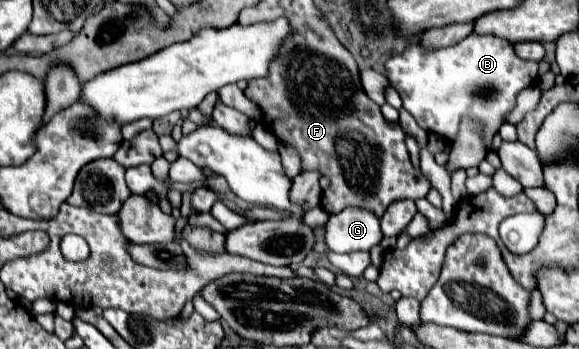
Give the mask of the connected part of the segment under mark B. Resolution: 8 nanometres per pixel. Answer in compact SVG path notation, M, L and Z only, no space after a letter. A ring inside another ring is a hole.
M468 35L460 43L452 47L444 47L442 51L422 51L418 43L412 43L404 53L394 55L386 61L386 77L390 85L400 93L404 109L418 121L422 129L428 133L442 135L444 139L452 141L458 135L462 119L470 119L482 127L482 139L486 147L492 145L494 135L498 133L500 125L506 123L508 113L516 107L516 95L534 85L538 79L538 63L522 61L516 53L512 43L506 43L494 35Z

